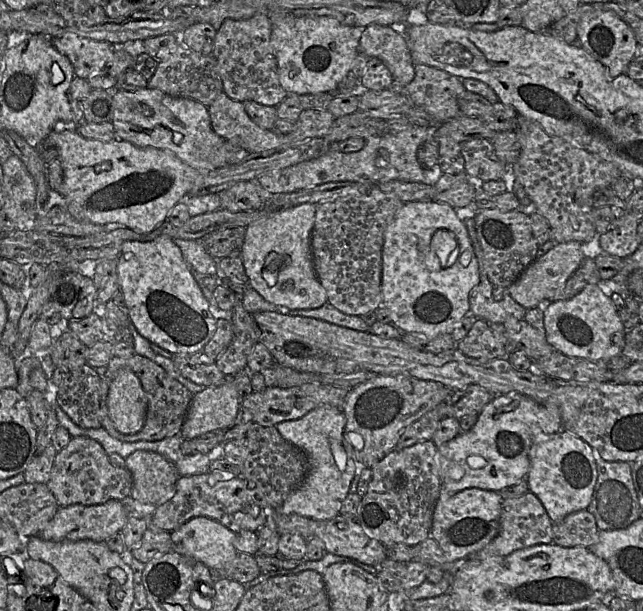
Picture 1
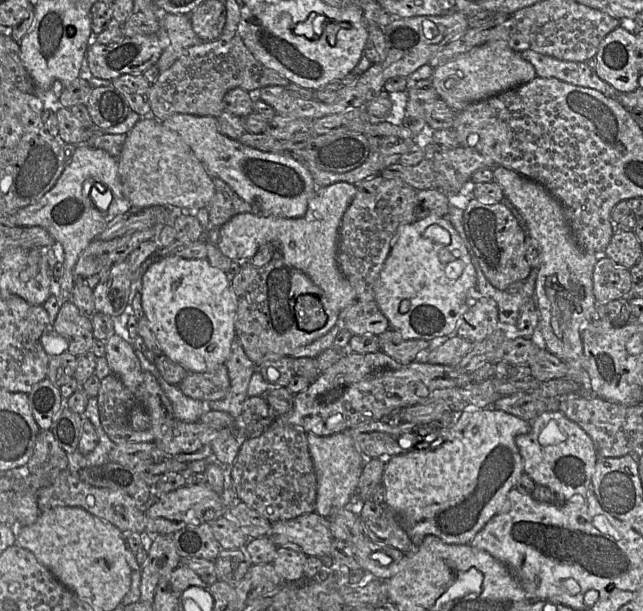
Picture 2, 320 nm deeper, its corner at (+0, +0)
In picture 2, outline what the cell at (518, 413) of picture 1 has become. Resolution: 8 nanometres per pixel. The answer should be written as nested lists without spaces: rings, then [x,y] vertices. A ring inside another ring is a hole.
[[[492,406],[487,408],[472,408],[462,411],[456,423],[450,427],[440,429],[440,438],[432,443],[421,442],[415,449],[400,453],[387,458],[384,469],[382,483],[386,489],[384,506],[393,511],[397,519],[410,537],[414,546],[419,545],[425,536],[434,535],[447,544],[470,545],[478,531],[494,518],[498,513],[507,509],[508,493],[513,489],[521,475],[524,473],[523,459],[515,443],[515,437],[520,434],[526,434],[530,431],[530,422],[518,418],[514,415],[501,410],[494,409]]]

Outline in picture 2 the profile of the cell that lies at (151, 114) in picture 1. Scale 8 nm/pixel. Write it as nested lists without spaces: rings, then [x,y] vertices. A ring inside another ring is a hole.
[[[173,114],[161,121],[176,132],[204,164],[211,177],[226,182],[235,193],[262,212],[259,216],[301,218],[317,186],[308,168],[294,155],[264,152],[228,138],[218,128],[217,118],[191,114]]]

